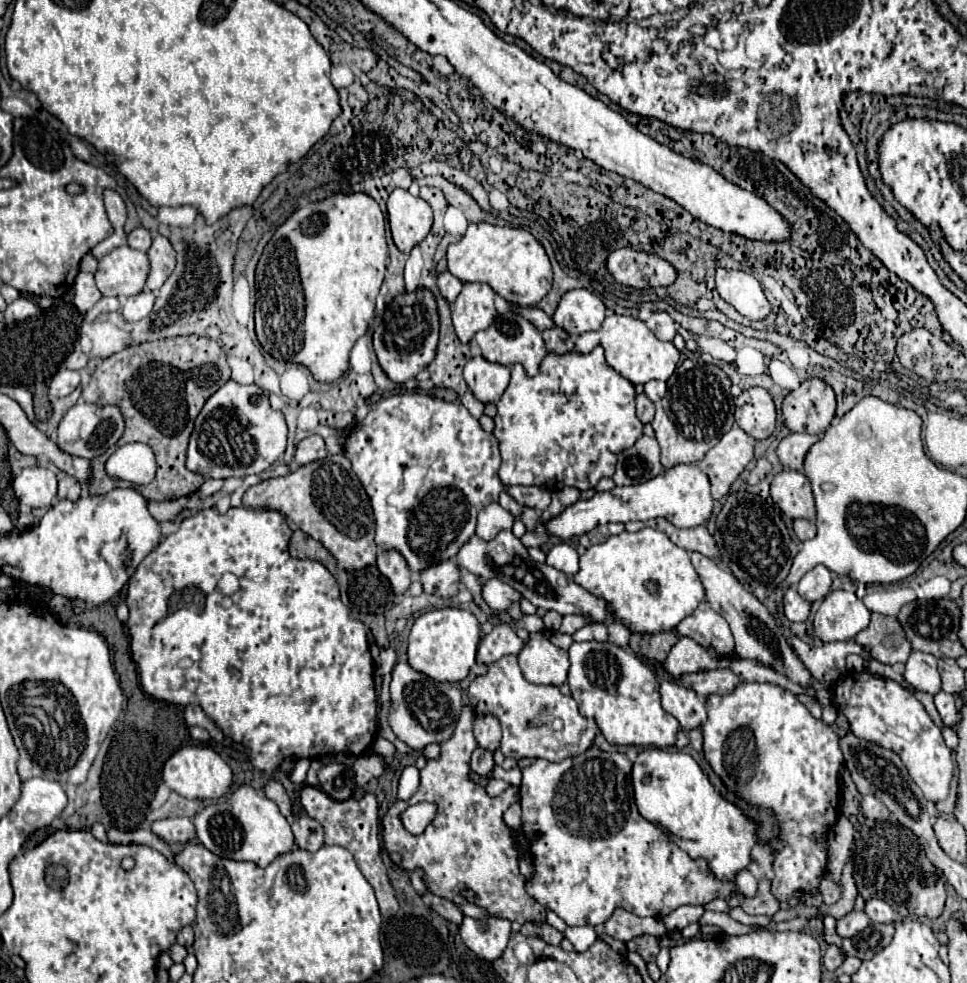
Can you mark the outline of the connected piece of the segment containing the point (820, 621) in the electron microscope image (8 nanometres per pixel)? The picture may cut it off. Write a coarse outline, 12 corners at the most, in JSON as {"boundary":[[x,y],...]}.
{"boundary":[[833,590],[815,614],[823,642],[851,640],[871,612],[855,592]]}

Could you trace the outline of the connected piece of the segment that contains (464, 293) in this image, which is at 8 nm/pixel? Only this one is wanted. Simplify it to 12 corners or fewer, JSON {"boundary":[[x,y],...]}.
{"boundary":[[469,282],[451,304],[461,342],[495,318],[495,292]]}

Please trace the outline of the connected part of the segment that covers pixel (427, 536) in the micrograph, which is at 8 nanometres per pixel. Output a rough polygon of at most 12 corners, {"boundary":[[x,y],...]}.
{"boundary":[[375,402],[343,454],[375,542],[453,558],[503,490],[465,406]]}

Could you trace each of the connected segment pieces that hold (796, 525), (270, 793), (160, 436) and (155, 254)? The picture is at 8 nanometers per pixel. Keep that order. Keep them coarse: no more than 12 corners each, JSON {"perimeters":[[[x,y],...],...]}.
{"perimeters":[[[793,520],[793,530],[799,540],[815,536],[817,528],[813,520]],[[277,778],[265,784],[263,792],[291,816],[291,800]],[[165,338],[97,364],[83,400],[145,442],[147,500],[189,496],[187,442],[231,376],[211,338]],[[155,236],[147,256],[147,288],[157,290],[175,268],[175,250]]]}

